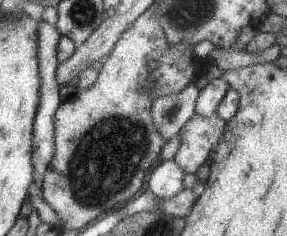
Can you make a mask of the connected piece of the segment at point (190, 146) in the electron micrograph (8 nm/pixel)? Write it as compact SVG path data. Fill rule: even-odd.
M215 113L209 116L191 115L179 130L179 145L172 157L184 174L194 174L195 170L209 159L221 140L225 121Z

